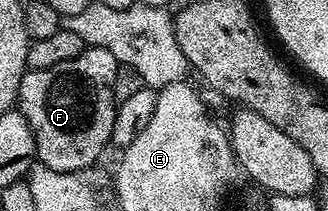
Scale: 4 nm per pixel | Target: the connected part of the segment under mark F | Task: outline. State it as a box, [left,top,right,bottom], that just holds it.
[16,46,119,171]

